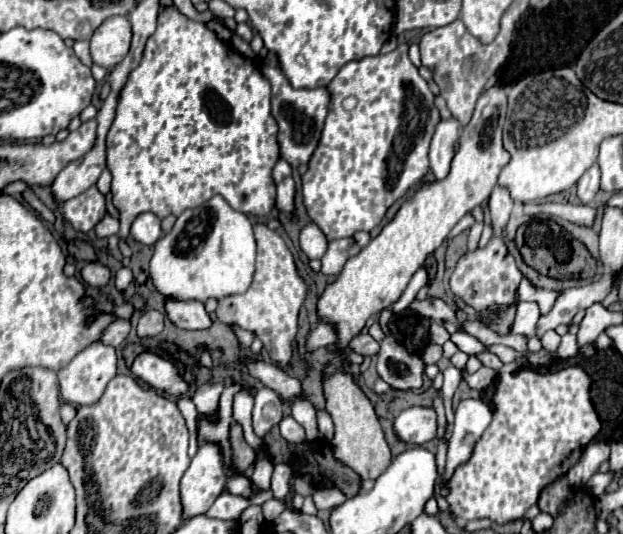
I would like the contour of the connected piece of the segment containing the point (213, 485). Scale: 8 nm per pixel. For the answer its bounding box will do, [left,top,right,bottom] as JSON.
[180,441,226,517]

